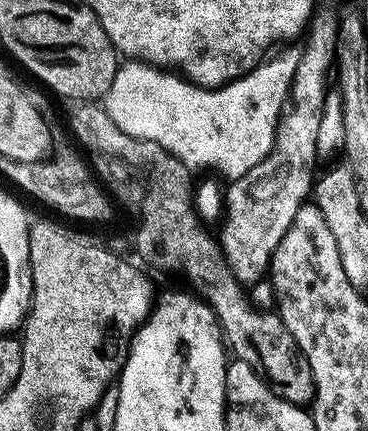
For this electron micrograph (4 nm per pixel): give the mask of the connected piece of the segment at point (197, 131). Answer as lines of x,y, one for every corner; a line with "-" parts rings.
138,59
124,60
117,75
113,75
113,83
105,98
107,115
122,132
132,136
133,139
157,143
190,169
192,174
199,175
206,169
212,169
213,172
227,177
226,180
232,183
241,179
247,171
256,167
257,163
261,163
275,146
275,132
289,101
296,62
271,60
267,59
256,64
245,76
217,89
193,85
182,76
162,71

